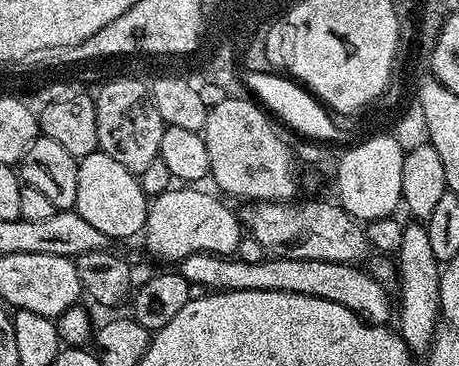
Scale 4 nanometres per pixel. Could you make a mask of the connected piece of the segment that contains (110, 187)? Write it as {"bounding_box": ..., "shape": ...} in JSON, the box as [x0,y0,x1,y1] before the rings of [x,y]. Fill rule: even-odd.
{"bounding_box":[74,151,149,239],"shape":[[[96,151],[78,158],[79,170],[77,171],[77,199],[75,200],[74,212],[85,219],[92,227],[97,227],[108,239],[115,237],[135,237],[144,232],[147,223],[147,207],[149,204],[148,194],[145,192],[142,180],[138,176],[134,177],[131,169],[121,167],[117,159],[109,159],[102,151]]]}

